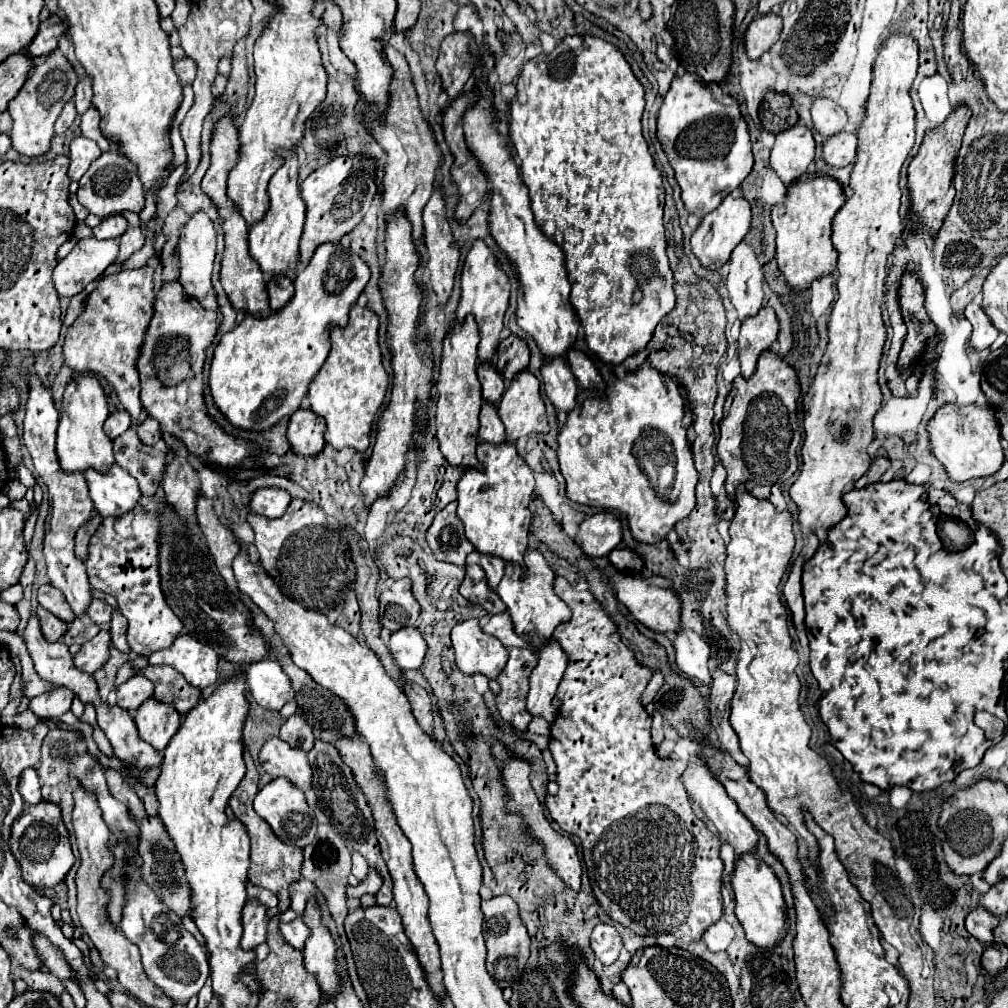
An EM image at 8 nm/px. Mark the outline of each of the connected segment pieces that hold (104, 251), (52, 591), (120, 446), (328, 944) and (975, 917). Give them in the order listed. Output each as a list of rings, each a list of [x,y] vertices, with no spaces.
[[[87,237],[77,241],[73,251],[53,269],[53,287],[59,297],[73,297],[81,293],[87,283],[99,277],[111,263],[117,261],[119,241]]]
[[[41,585],[39,587],[39,605],[51,611],[55,617],[59,617],[65,623],[71,623],[75,619],[73,609],[67,601],[63,601],[61,591],[57,591],[53,585]]]
[[[127,429],[121,437],[113,441],[113,455],[115,463],[123,469],[129,469],[133,477],[137,477],[141,493],[153,497],[161,487],[163,473],[167,467],[167,451],[153,449],[143,445],[137,437],[137,431]]]
[[[315,899],[309,901],[309,907],[305,909],[305,915],[301,919],[309,923],[309,929],[311,929],[309,943],[305,945],[305,951],[303,951],[307,971],[311,971],[317,977],[321,991],[325,991],[333,1001],[333,995],[337,993],[337,975],[333,971],[333,951],[337,947],[333,947],[333,939],[329,939],[329,933],[325,931],[325,927],[321,927],[321,921],[319,921],[321,915],[317,915]]]
[[[977,907],[967,915],[967,931],[977,937],[983,945],[993,943],[993,929],[997,927],[999,917],[989,913],[985,907]]]

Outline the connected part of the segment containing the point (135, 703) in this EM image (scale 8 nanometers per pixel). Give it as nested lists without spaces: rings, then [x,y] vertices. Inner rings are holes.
[[[133,675],[129,681],[117,687],[117,705],[127,711],[139,709],[139,705],[153,695],[153,683],[143,675]]]

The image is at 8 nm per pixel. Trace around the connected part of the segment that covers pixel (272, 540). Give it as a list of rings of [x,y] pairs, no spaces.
[[[275,487],[257,489],[253,493],[253,513],[247,517],[247,521],[255,531],[255,547],[259,551],[261,565],[267,573],[273,575],[283,595],[301,603],[303,607],[329,613],[343,601],[355,579],[355,565],[351,561],[349,543],[343,537],[341,525],[335,523],[333,527],[329,517],[319,507],[313,507],[303,499],[291,499],[293,497],[285,489]]]

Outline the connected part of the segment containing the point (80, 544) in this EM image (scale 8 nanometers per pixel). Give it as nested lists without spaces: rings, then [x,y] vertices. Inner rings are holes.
[[[95,513],[95,519],[87,521],[87,523],[77,531],[77,535],[75,535],[75,553],[77,553],[77,557],[79,557],[81,561],[87,561],[87,545],[89,545],[89,539],[91,539],[95,527],[97,527],[101,521],[103,521],[103,517],[101,517],[99,513]]]

